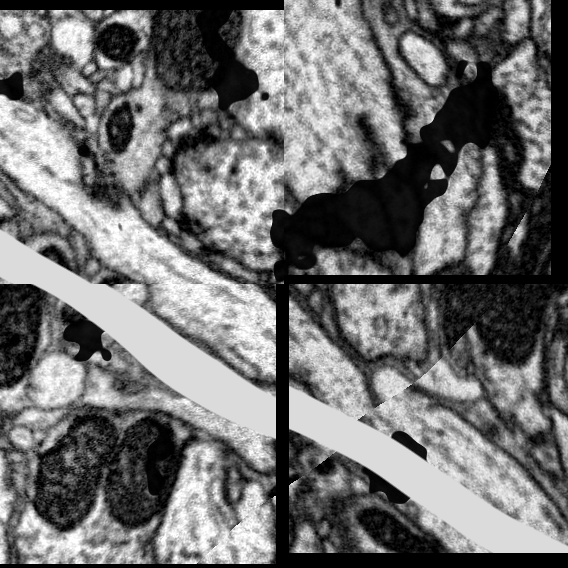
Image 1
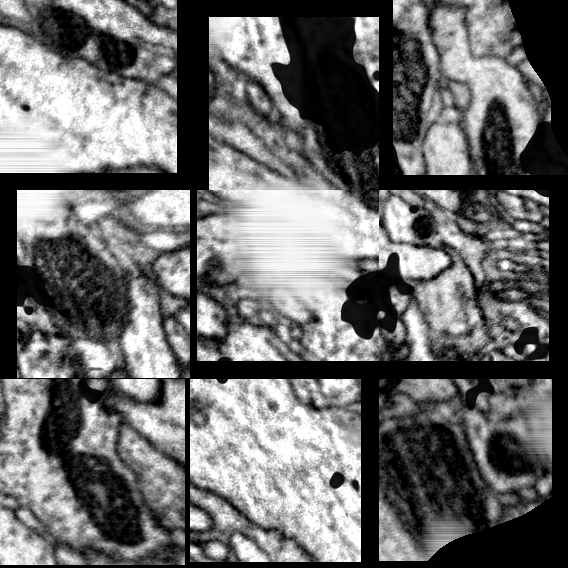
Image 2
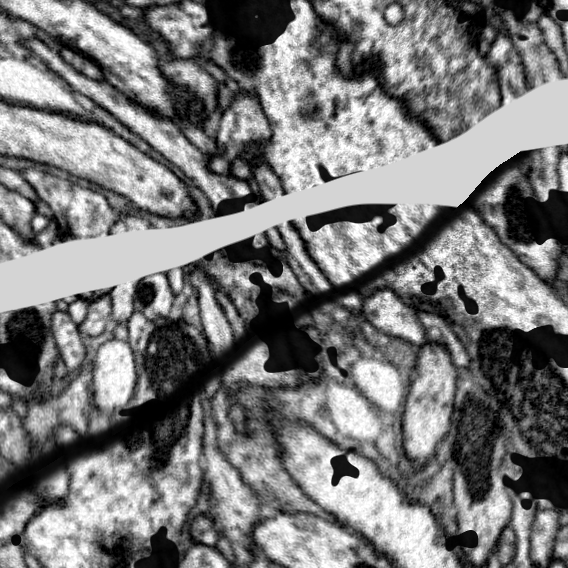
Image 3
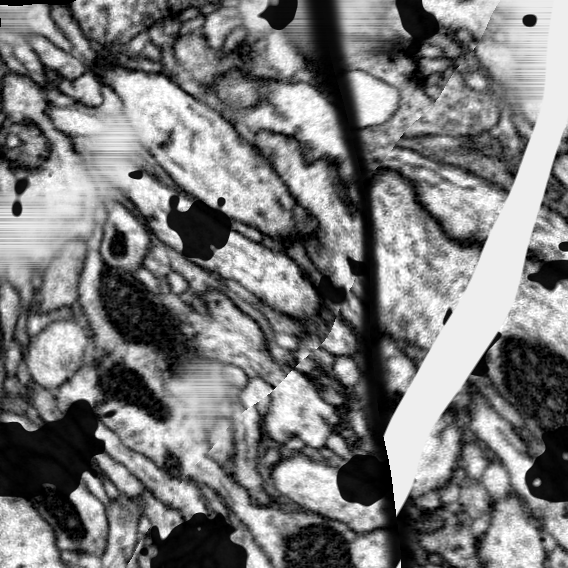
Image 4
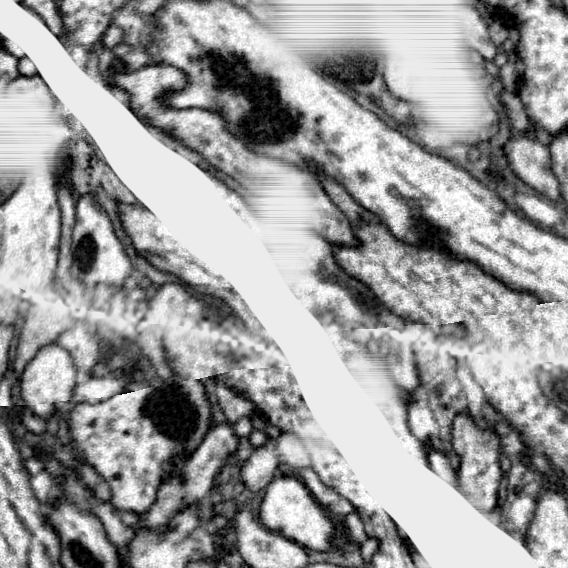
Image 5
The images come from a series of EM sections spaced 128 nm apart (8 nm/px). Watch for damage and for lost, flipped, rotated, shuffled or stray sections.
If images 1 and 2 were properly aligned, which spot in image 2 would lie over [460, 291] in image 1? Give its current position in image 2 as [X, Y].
[127, 318]

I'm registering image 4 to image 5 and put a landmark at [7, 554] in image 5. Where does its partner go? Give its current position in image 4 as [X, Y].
[12, 538]

